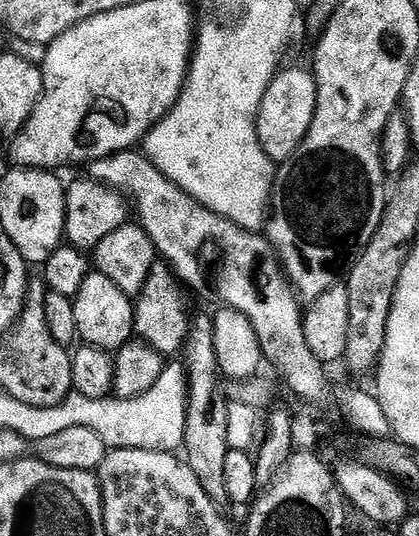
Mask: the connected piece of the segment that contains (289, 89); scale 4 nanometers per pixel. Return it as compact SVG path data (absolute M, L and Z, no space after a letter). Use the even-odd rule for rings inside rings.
M281 68L268 84L256 116L258 139L273 163L285 161L287 157L294 155L298 143L306 139L306 131L310 131L310 123L314 119L316 78L307 68L304 69Z

